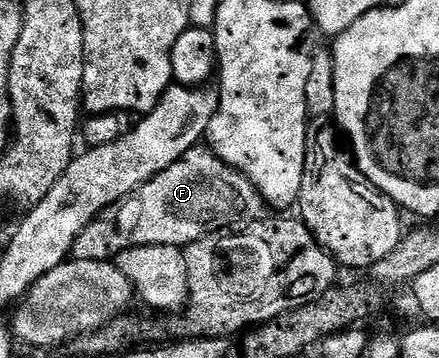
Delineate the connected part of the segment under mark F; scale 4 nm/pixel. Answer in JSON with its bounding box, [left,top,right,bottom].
[71,145,266,261]

